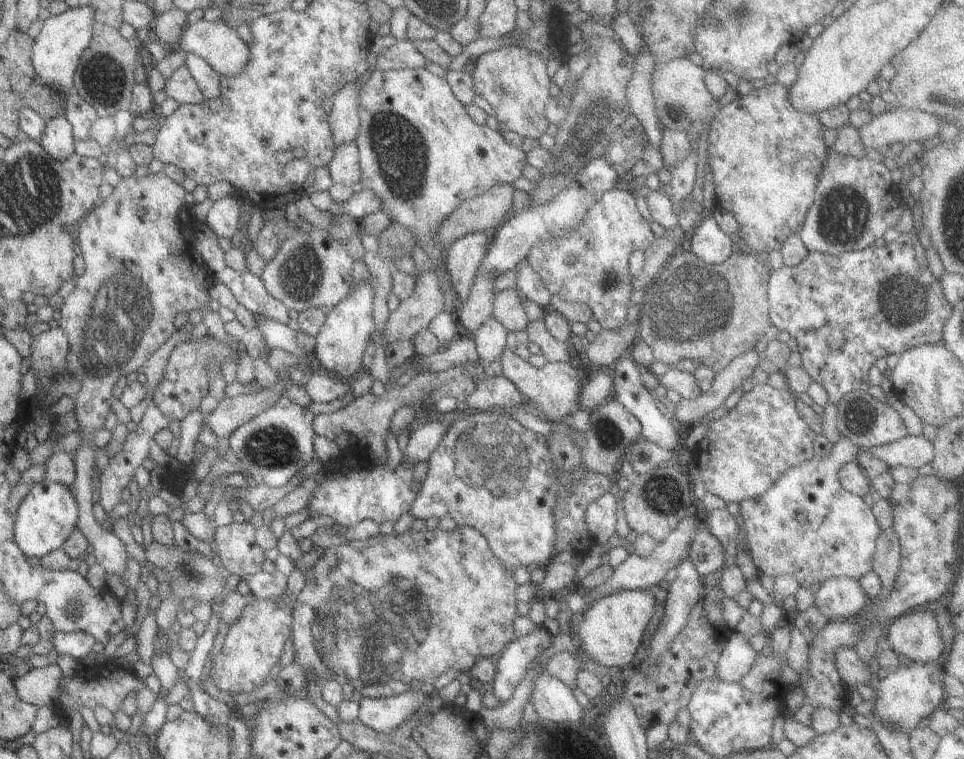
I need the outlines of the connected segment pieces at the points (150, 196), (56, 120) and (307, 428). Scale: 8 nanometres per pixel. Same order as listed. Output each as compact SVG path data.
M161 172L147 174L143 177L135 175L122 177L113 187L113 192L104 200L100 200L92 210L89 210L89 213L85 214L80 222L77 222L73 230L73 237L81 250L81 258L85 263L85 268L81 276L74 279L73 290L63 299L63 304L59 308L61 315L59 327L63 330L68 341L63 373L80 382L78 391L75 396L73 395L73 399L71 398L74 404L72 411L78 425L77 432L81 434L77 448L70 453L74 468L74 480L69 486L69 492L75 498L75 506L77 506L75 526L83 534L83 538L87 540L88 552L93 554L96 564L105 570L105 574L119 577L127 592L125 597L128 597L130 603L134 605L134 591L127 588L125 578L123 578L125 558L128 556L125 552L125 546L93 517L91 482L92 474L95 471L97 446L91 444L91 432L102 428L105 417L110 412L113 384L120 376L138 372L143 362L176 331L173 326L176 315L179 312L202 314L206 311L205 304L209 300L207 289L215 280L211 278L207 265L198 252L191 250L187 246L185 238L182 238L183 223L178 218L178 213L184 205L183 194L185 191L180 184L171 182Z
M63 114L47 120L37 142L50 158L57 161L65 160L73 153L72 127Z
M283 394L231 432L227 451L242 462L243 470L247 471L255 484L283 486L315 456L312 449L315 438L313 417L314 414L307 407L291 403Z

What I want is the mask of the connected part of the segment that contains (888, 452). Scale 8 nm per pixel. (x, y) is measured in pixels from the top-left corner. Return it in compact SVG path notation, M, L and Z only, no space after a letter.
M906 434L896 441L876 447L873 453L889 468L893 465L901 465L925 471L933 458L934 450L932 442L923 435Z

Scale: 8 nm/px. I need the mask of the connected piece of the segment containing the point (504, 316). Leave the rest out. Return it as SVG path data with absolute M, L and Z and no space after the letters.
M513 287L503 289L497 293L492 302L492 314L509 331L523 331L527 320L522 298L518 290Z

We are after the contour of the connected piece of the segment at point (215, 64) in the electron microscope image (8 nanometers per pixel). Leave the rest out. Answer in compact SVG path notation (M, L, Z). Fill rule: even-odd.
M199 19L187 24L178 38L176 47L184 50L186 54L191 53L203 58L219 76L226 77L238 75L242 67L245 66L250 53L248 46L237 36L234 29L221 19L213 20L213 22Z

